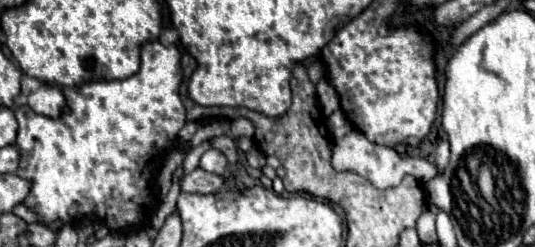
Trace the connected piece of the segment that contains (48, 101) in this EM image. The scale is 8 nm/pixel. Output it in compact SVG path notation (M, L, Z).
M42 86L28 96L28 106L36 114L42 114L42 116L48 116L48 118L60 118L66 102L64 102L64 96L62 96L60 88Z

